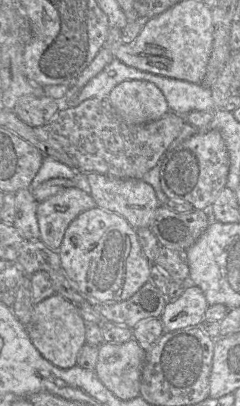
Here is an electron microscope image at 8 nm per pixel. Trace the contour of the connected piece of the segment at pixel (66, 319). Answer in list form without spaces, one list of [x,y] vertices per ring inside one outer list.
[[[53,294],[33,306],[32,317],[26,329],[32,344],[51,364],[62,369],[77,365],[78,353],[86,344],[86,323],[73,303],[59,294]]]

